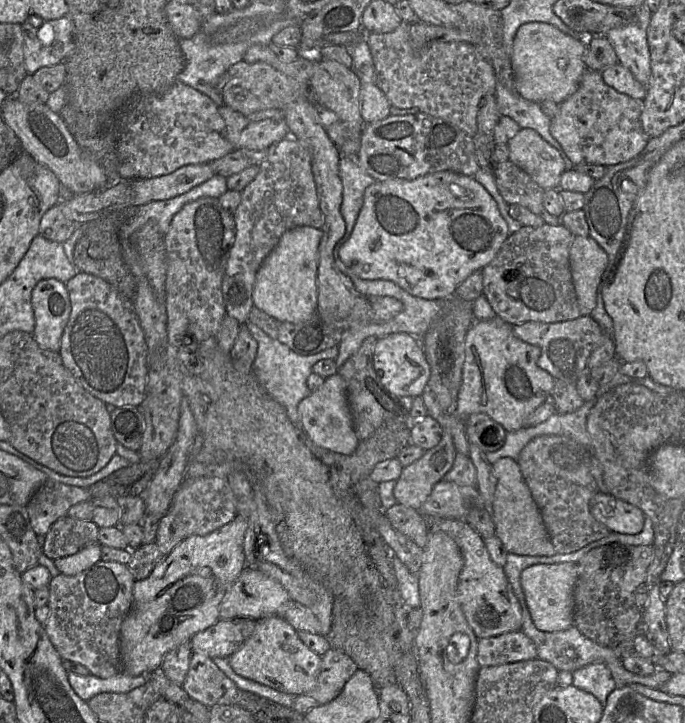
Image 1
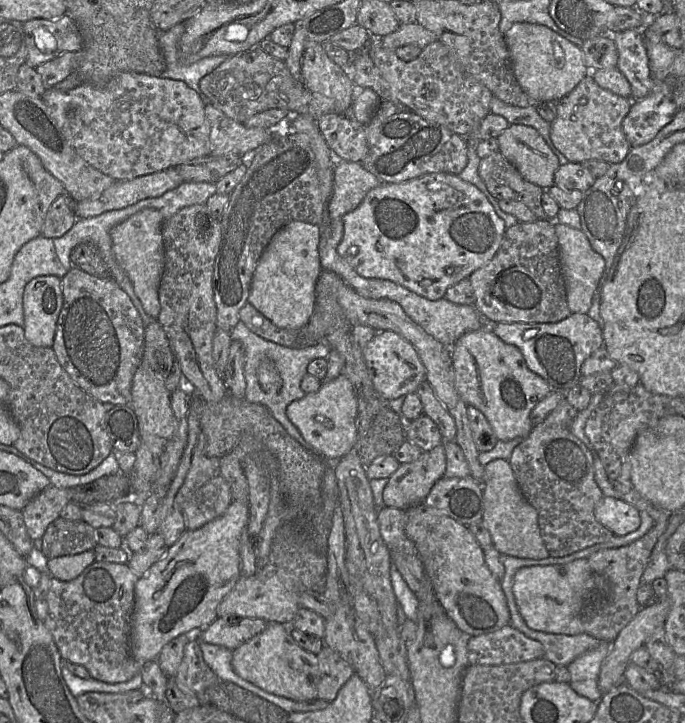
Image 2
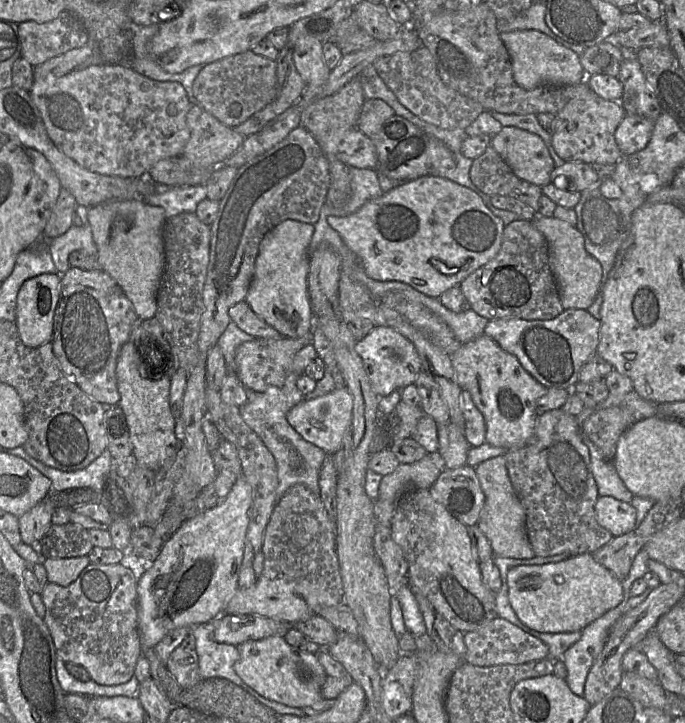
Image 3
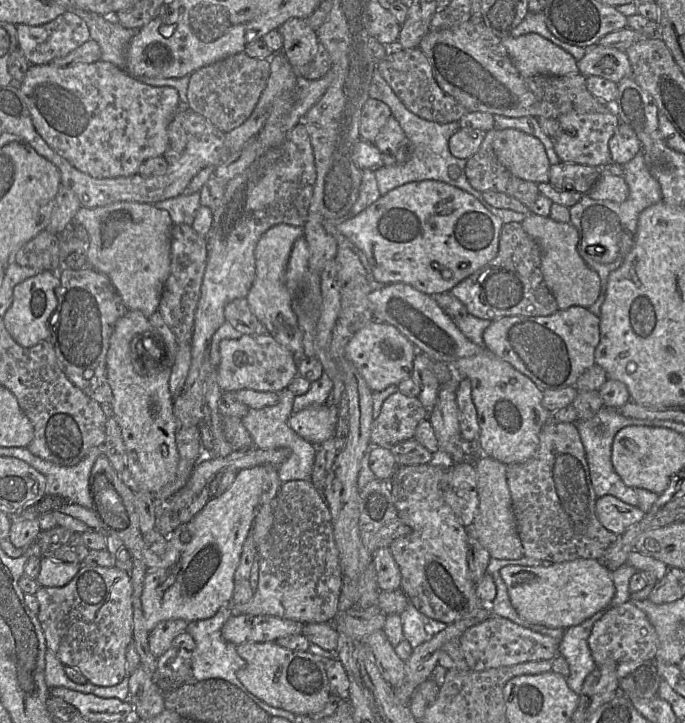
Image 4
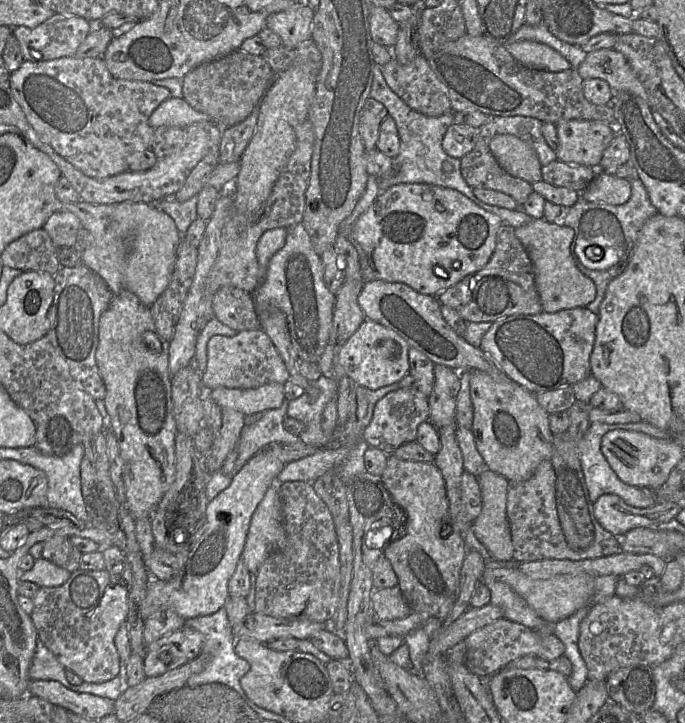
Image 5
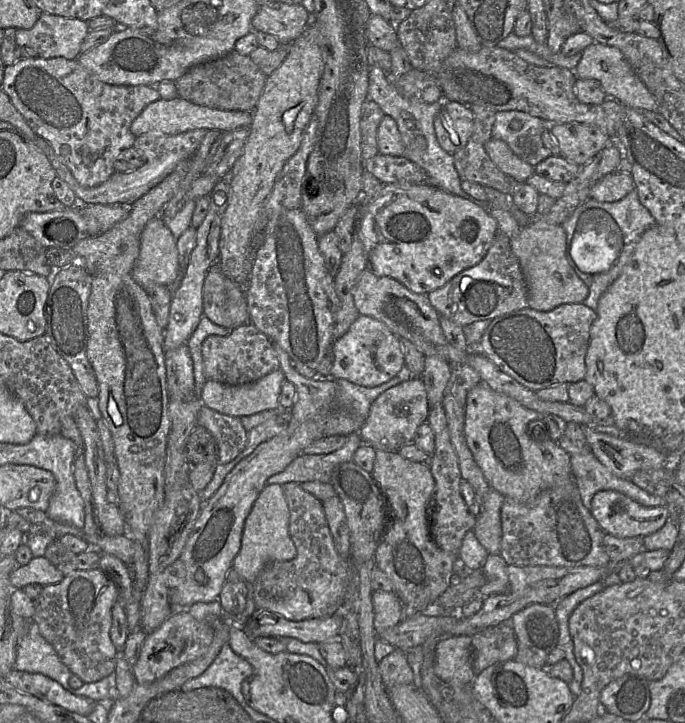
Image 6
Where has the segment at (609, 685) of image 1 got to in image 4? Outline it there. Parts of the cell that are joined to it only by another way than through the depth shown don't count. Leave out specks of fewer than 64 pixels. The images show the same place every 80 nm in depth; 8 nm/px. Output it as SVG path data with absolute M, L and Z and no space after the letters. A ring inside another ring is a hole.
M603 609L580 625L566 628L559 643L559 654L567 660L570 674L566 678L569 688L579 694L586 677L595 669L596 664L591 654L588 639L593 625L605 613Z

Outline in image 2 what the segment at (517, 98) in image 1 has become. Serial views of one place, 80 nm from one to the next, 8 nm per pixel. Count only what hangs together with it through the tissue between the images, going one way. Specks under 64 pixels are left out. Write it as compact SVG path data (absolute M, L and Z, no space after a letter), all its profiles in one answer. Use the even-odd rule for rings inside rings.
M493 96L490 102L490 113L504 117L510 125L524 125L534 128L543 137L552 152L558 157L560 166L569 163L566 157L554 146L550 138L550 123L546 122L539 115L537 107L509 105Z

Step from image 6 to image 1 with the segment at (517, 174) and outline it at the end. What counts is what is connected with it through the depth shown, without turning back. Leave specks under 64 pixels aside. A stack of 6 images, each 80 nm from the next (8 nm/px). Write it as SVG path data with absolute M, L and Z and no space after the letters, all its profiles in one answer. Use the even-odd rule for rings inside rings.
M521 128L506 145L509 161L527 173L543 190L559 188L565 164L558 151L535 130Z

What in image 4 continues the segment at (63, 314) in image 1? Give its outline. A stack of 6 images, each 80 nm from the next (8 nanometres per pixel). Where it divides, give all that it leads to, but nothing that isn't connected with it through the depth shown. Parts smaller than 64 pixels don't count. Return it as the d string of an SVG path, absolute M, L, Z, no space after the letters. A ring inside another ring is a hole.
M43 271L15 286L12 304L2 318L10 335L22 347L30 348L50 340L49 319L57 306L58 285L58 273Z

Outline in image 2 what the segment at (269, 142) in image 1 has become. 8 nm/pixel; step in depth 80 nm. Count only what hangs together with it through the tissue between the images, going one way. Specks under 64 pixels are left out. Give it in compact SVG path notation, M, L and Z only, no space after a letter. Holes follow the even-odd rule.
M206 103L205 114L211 126L209 156L249 156L271 140L268 128L246 127L210 103Z

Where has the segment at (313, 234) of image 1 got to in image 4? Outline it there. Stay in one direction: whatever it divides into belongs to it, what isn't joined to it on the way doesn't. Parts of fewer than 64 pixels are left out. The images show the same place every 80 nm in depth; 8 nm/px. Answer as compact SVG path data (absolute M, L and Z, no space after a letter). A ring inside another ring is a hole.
M284 223L271 227L262 235L255 248L255 279L246 297L251 311L265 326L268 335L290 350L297 360L302 357L302 332L291 307L285 285L285 270L293 244L302 236L303 227Z

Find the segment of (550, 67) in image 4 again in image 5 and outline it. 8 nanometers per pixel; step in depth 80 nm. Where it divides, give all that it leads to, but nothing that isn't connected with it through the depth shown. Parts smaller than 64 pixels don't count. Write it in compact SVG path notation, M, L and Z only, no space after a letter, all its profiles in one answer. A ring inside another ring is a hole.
M521 40L505 45L507 51L520 64L549 72L571 69L569 61L553 48L534 41Z

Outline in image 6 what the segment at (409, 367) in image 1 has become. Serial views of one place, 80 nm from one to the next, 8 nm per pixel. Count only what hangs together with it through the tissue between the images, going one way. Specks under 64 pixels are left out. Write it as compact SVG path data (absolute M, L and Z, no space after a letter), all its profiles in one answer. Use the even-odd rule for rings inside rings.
M359 315L349 330L332 342L331 353L334 357L331 378L346 379L366 387L388 382L405 365L400 338L385 323L365 315Z

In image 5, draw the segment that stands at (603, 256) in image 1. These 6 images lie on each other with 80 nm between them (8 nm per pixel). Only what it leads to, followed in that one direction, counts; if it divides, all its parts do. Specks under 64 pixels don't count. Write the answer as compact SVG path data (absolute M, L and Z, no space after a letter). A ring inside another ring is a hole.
M544 218L532 219L515 229L533 265L536 289L543 311L554 313L574 307L586 307L596 297L595 283L576 266L572 253L575 232L559 222L548 222Z

